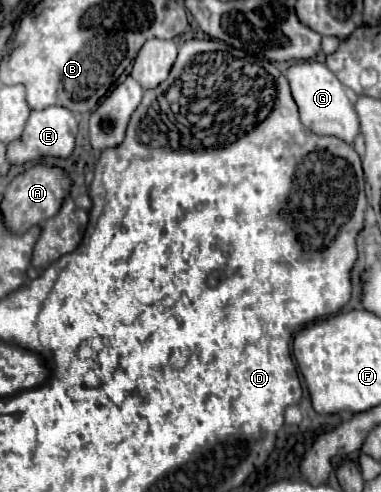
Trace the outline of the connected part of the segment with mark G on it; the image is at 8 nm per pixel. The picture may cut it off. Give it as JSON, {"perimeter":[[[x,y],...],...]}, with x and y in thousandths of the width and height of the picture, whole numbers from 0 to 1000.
{"perimeter":[[[837,124],[774,128],[748,144],[748,157],[759,161],[769,201],[785,217],[790,250],[832,274],[874,274],[874,278],[900,283],[906,291],[927,295],[932,278],[942,274],[942,242],[927,222],[927,209],[906,193],[900,173],[890,169],[890,161]]]}

